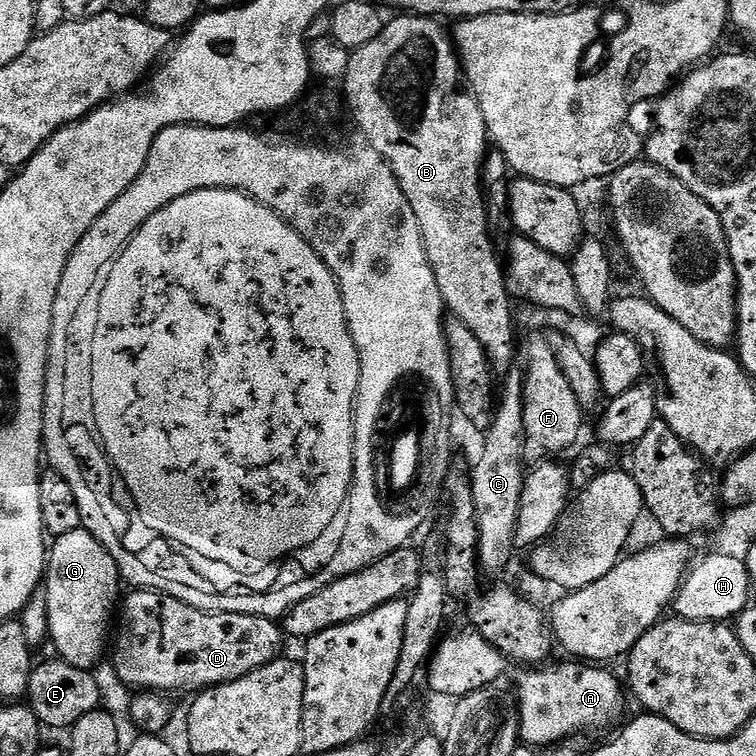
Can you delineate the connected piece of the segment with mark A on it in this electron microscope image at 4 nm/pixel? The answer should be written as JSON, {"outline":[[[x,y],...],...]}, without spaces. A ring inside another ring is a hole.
{"outline":[[[584,662],[556,663],[521,671],[524,673],[520,676],[518,691],[520,739],[533,748],[562,744],[579,737],[579,732],[587,728],[608,728],[624,708],[625,689],[622,684],[620,689],[615,674],[604,669],[607,667],[589,666]]]}

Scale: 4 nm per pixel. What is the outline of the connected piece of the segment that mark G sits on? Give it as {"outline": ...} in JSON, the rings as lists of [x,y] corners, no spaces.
{"outline":[[[84,527],[51,541],[42,588],[48,591],[48,636],[60,660],[72,667],[95,669],[110,640],[110,625],[122,596],[120,586],[122,579],[116,557]]]}

